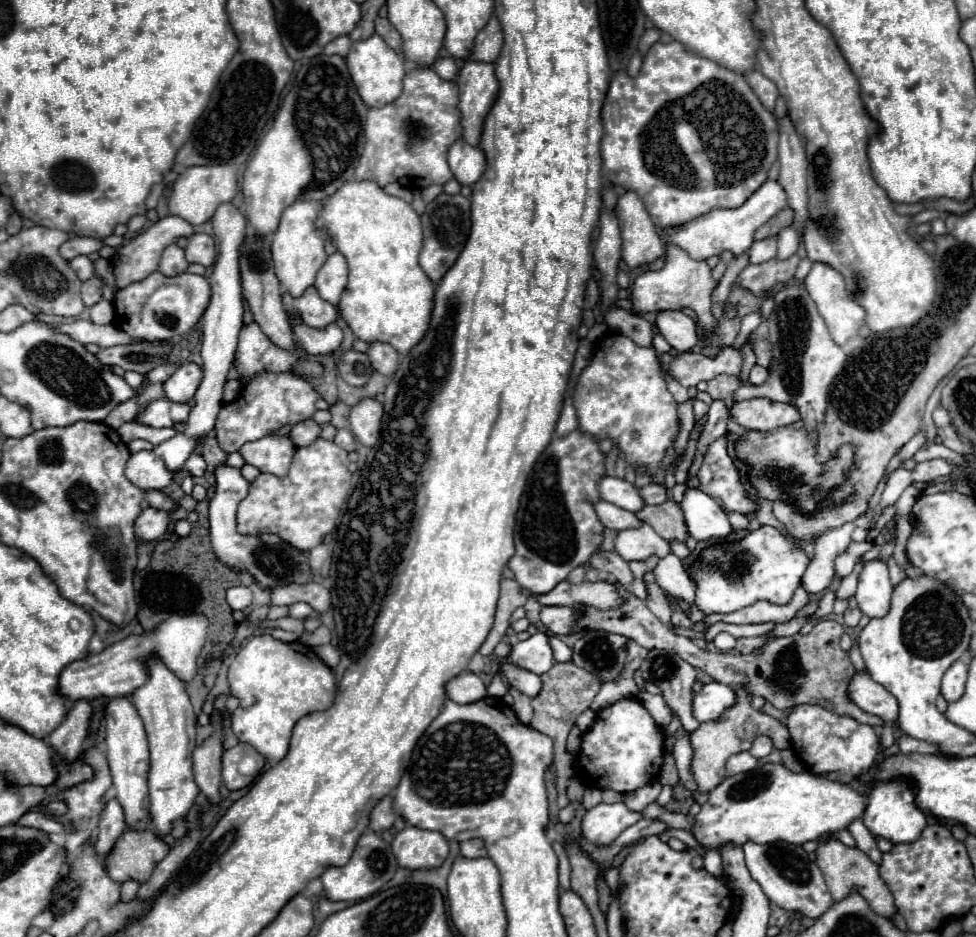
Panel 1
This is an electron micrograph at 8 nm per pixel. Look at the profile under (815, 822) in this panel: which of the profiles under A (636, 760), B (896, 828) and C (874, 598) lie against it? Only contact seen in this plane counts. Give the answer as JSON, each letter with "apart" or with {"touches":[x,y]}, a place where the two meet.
{"A":"apart","B":{"touches":[865,807]},"C":"apart"}

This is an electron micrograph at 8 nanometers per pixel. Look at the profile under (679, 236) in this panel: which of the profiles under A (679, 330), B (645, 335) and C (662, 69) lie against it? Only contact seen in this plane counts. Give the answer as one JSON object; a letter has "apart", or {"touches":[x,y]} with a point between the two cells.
{"A":"apart","B":"apart","C":{"touches":[723,208]}}

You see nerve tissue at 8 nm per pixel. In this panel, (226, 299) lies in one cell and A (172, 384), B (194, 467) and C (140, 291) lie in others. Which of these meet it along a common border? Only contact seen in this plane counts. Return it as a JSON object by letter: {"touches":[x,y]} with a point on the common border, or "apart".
{"A":{"touches":[199,384]},"B":{"touches":[187,459]},"C":{"touches":[209,300]}}

